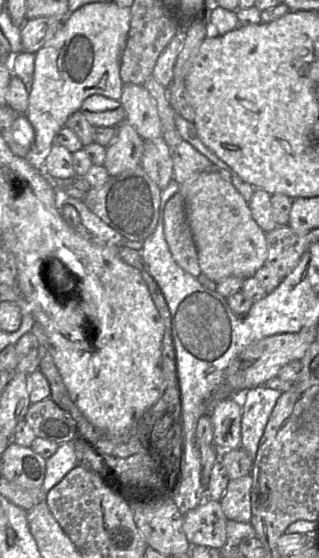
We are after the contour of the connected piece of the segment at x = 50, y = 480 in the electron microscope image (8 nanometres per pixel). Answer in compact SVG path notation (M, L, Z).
M74 441L59 444L58 450L46 459L46 472L42 484L43 490L48 493L76 466Z

